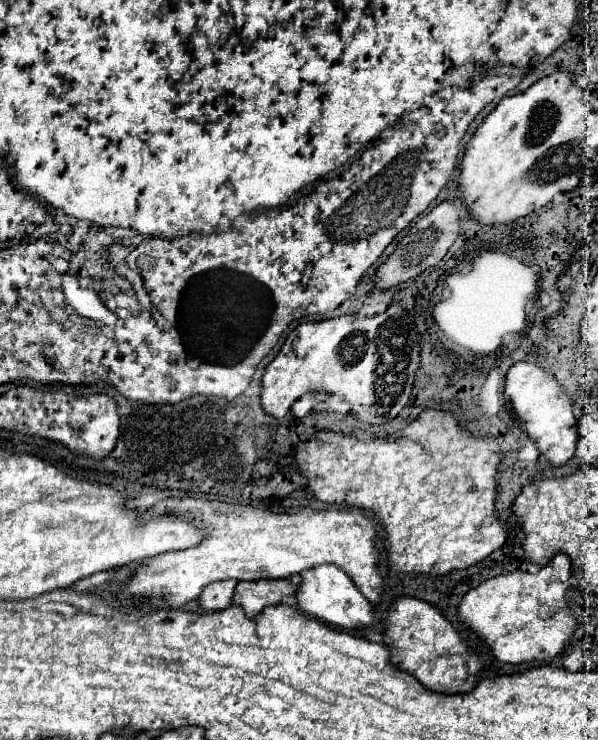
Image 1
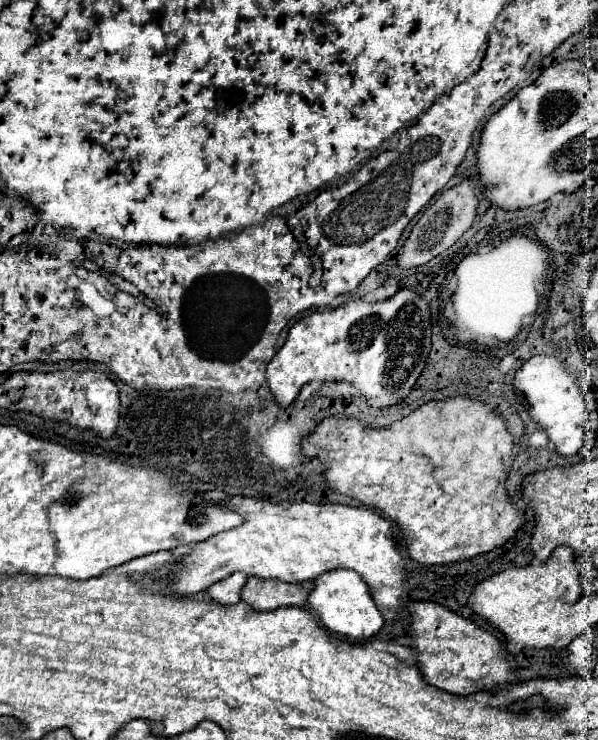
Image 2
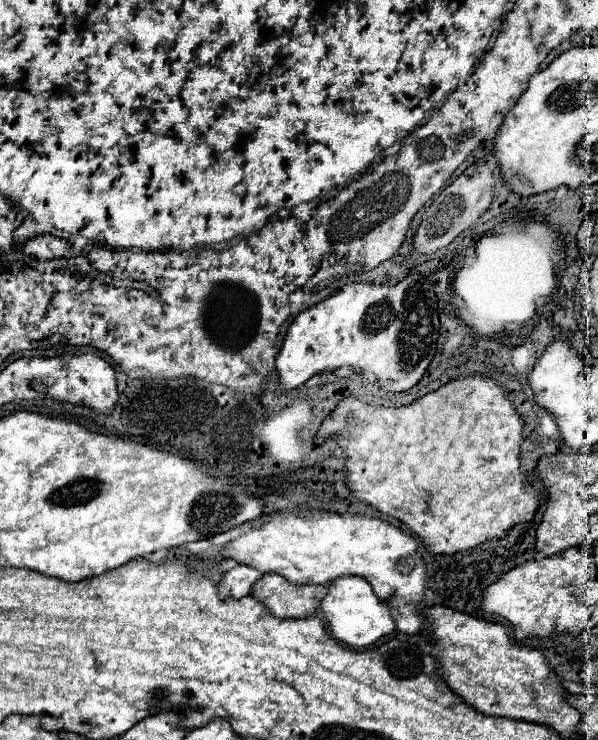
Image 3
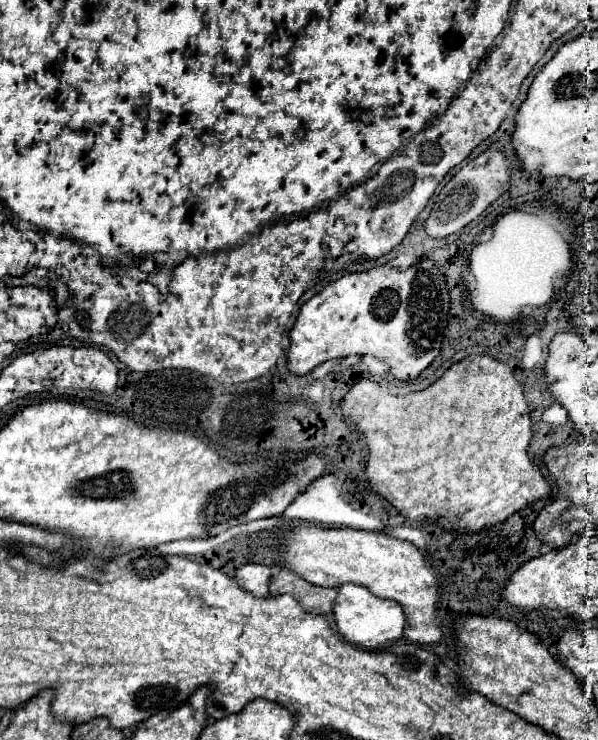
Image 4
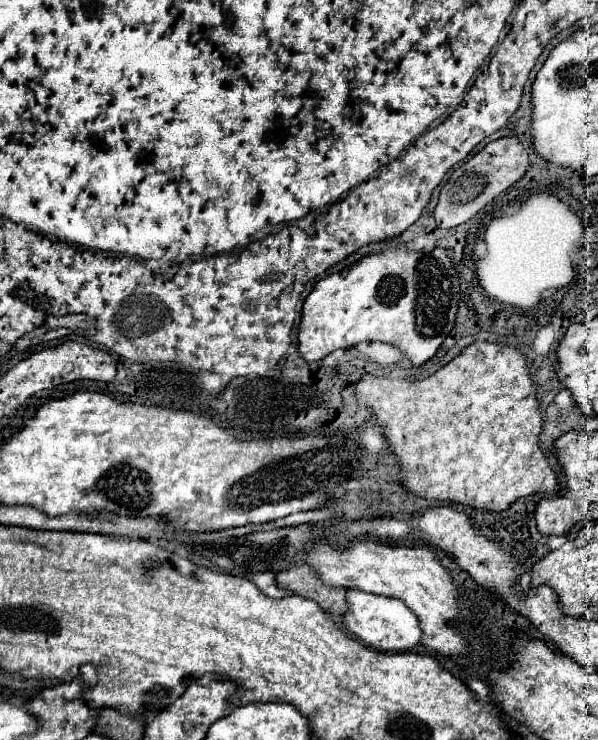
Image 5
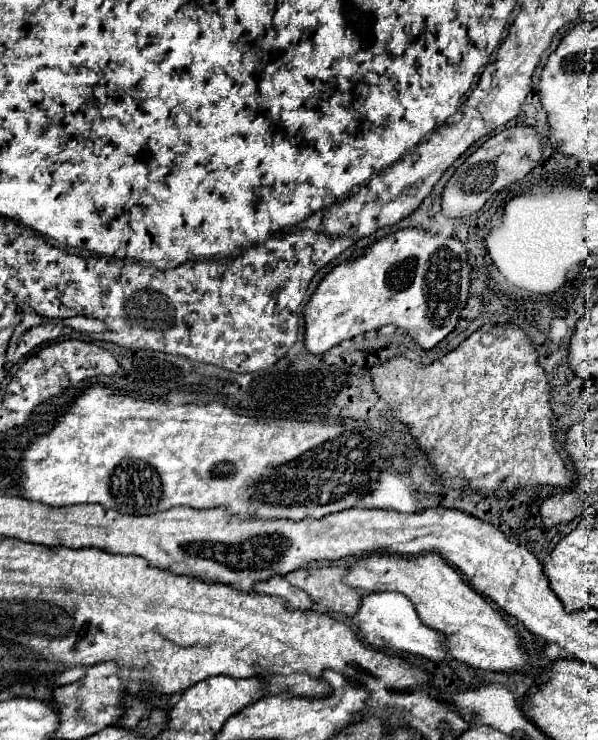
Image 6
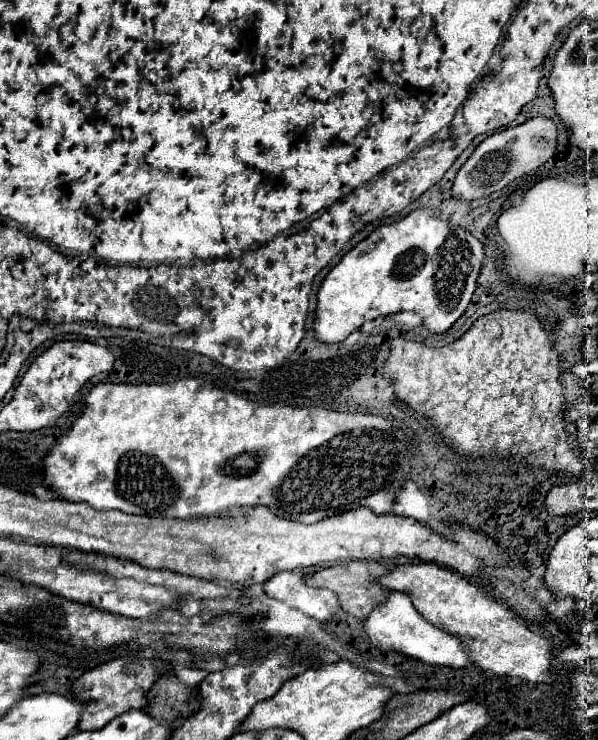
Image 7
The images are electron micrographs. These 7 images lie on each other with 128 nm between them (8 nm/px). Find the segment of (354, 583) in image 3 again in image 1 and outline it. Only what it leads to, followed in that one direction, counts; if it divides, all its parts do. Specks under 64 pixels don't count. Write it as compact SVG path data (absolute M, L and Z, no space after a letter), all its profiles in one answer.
M320 564L316 568L304 570L300 576L302 576L302 584L296 592L296 602L302 612L330 626L338 626L346 630L372 626L374 622L372 604L364 598L364 594L356 588L356 584L352 584L350 576L344 570L336 568L334 564Z

